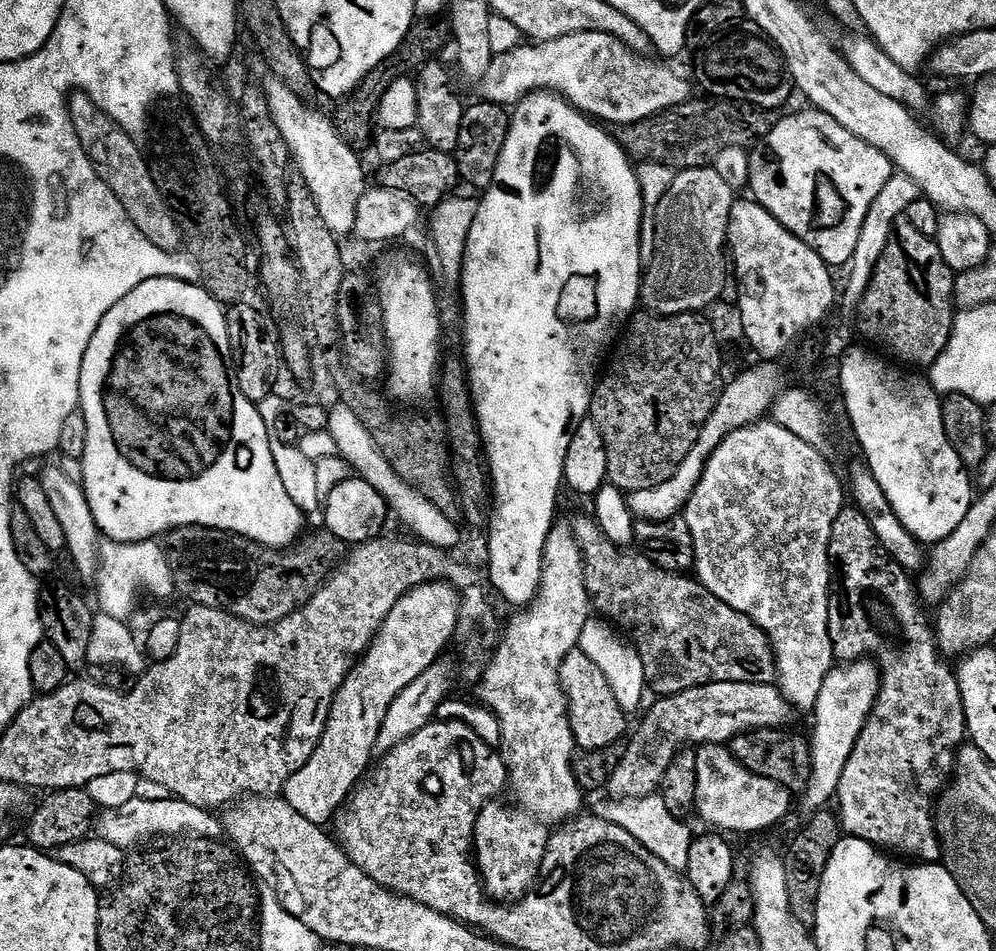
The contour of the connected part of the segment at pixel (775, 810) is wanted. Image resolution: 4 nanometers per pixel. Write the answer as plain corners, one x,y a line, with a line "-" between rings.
696,752
698,762
698,794
696,795
696,812
708,824
713,824
713,829
721,833
728,832
764,832
775,824
780,824
788,816
792,804
788,801
789,793
772,780
761,778
752,780
752,775
728,776
728,760
704,760
704,756

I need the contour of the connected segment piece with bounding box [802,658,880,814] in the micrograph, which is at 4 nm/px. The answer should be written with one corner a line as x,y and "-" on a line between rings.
871,659
853,660
833,667
832,673
822,684
822,694
814,709
816,725
810,731
812,746
812,773
808,787
803,789
804,804
809,813
815,814
827,809
839,793
842,770
850,762
850,754
870,718
880,693
880,670

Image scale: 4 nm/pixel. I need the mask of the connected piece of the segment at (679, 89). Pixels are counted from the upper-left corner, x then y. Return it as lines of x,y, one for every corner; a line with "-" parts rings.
579,32
578,34
566,34
557,40
541,40
539,42
524,42
520,47
515,48
512,52
503,53
499,57
500,65
492,72
492,96
490,96
491,103
503,104
505,106
515,106
521,100
530,95
532,92
542,92
545,90
559,90
567,98
569,103
579,108
581,112
595,118
597,121
603,122
608,126
619,126
622,124
633,124
639,120
645,120
651,116
656,116
659,112
664,112
668,108
673,108
679,104
686,104
689,100
693,99
694,92
692,92
692,84
684,76
679,76
674,69
671,68
671,63
661,62
659,59
648,60
647,55
641,54
631,47
629,44
623,44
618,38
606,34
605,32

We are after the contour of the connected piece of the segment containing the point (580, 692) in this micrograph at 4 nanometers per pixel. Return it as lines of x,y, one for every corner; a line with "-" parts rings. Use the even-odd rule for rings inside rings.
577,650
565,658
561,666
561,682
568,695
568,717
577,749
593,752
608,748
611,744
619,744
625,739
624,731
628,728
629,717
618,704
606,674
602,674
602,670
598,670
598,666
594,666
584,652

